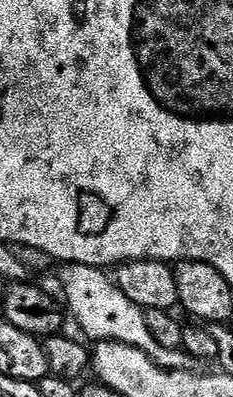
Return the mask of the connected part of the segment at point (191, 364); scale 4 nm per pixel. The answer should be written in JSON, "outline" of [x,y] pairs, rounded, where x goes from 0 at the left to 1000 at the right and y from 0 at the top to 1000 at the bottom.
{"outline":[[[309,662],[262,680],[270,680],[262,723],[279,730],[275,771],[288,776],[309,811],[318,804],[348,821],[352,839],[343,836],[343,841],[369,856],[511,859],[528,869],[562,869],[579,879],[631,889],[631,899],[648,899],[648,909],[665,909],[721,935],[858,937],[867,932],[867,914],[803,892],[794,882],[700,879],[700,869],[682,869],[682,859],[665,859],[665,849],[648,849],[648,829],[631,829],[622,786],[562,761],[545,738],[528,738],[502,725],[498,710],[472,695],[468,703],[451,695],[464,690],[438,675]]]}

